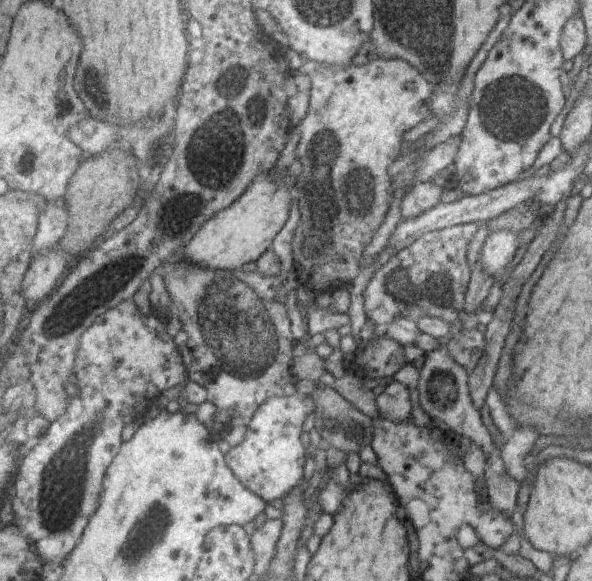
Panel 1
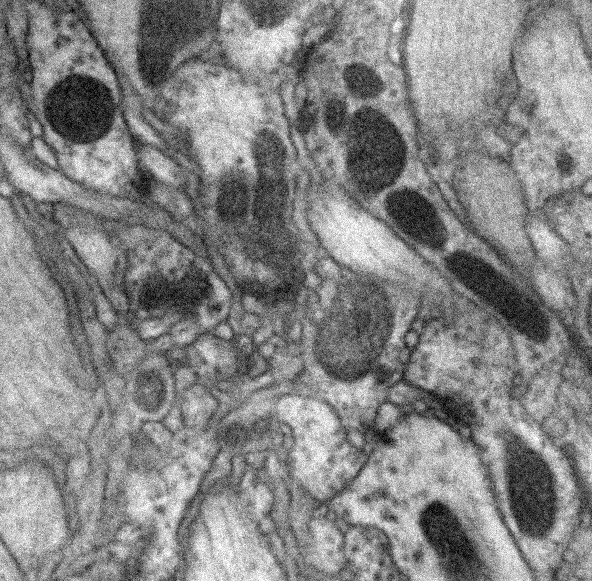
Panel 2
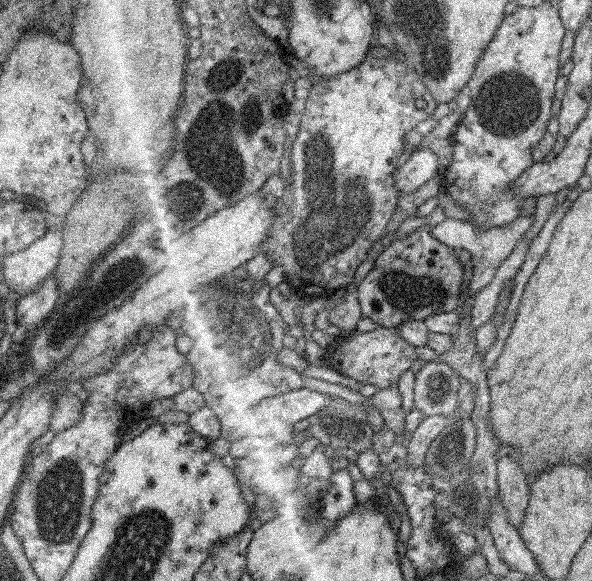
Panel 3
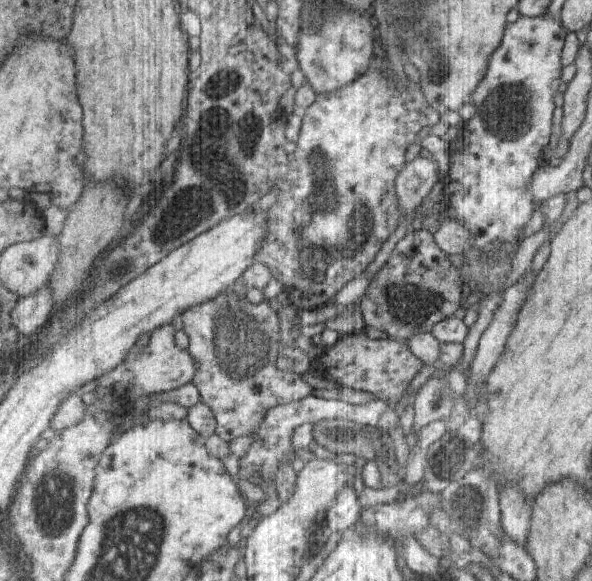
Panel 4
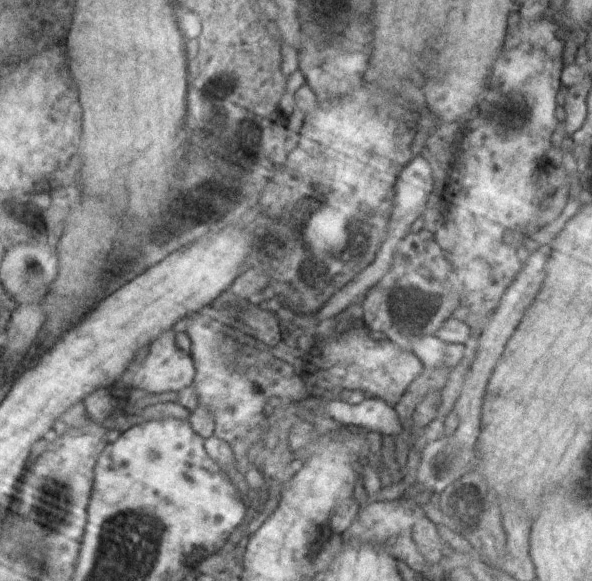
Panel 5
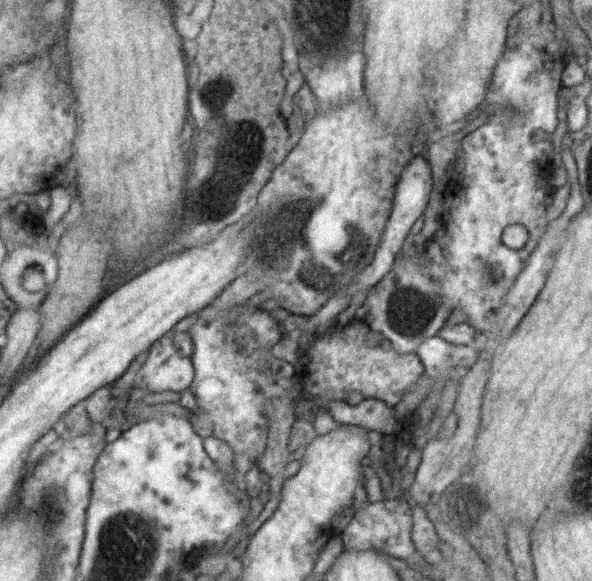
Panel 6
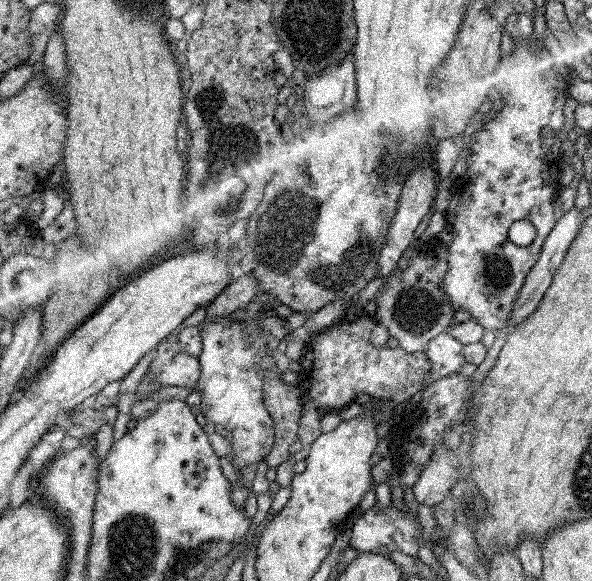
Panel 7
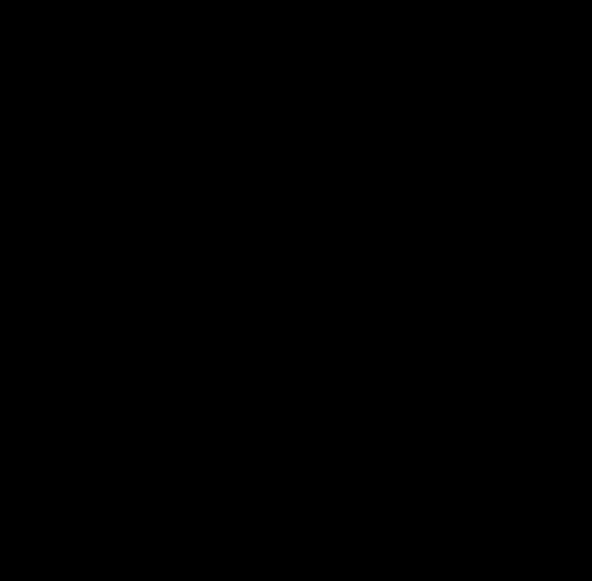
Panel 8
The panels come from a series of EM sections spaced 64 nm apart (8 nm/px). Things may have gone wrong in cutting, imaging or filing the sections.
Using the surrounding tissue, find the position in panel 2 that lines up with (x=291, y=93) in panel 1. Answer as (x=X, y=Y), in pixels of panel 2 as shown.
(x=300, y=93)

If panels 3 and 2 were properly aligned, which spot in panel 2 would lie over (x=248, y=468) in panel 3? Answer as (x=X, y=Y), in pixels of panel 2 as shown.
(x=348, y=463)

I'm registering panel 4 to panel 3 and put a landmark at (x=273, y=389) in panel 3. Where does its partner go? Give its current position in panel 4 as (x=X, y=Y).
(x=276, y=395)

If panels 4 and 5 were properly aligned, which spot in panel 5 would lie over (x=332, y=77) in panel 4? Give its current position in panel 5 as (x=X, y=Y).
(x=332, y=77)

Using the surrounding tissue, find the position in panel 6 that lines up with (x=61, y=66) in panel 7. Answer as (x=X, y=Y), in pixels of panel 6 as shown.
(x=68, y=63)

